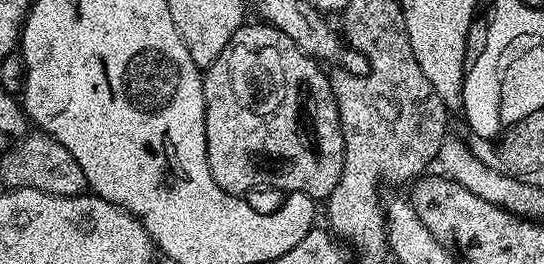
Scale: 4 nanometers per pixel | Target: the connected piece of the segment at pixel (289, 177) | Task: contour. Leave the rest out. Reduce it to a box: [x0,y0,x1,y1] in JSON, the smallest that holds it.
[202,21,344,201]

